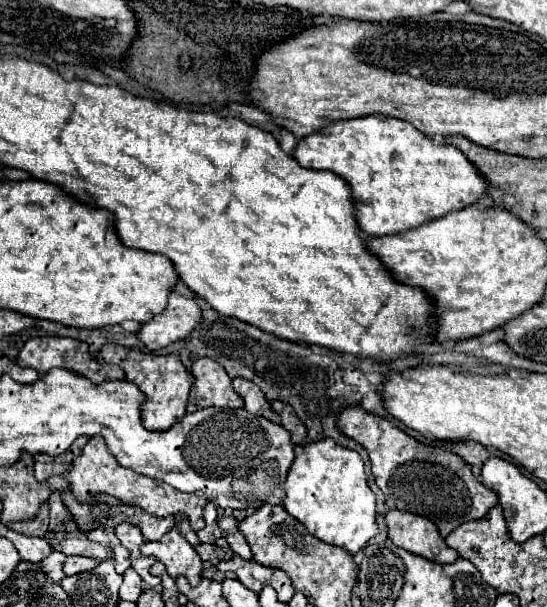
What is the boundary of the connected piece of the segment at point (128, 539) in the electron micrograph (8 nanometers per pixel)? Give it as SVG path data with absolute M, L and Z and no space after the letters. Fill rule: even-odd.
M121 523L121 525L115 527L115 535L119 537L119 541L121 541L123 547L127 547L133 555L139 555L137 551L139 551L139 547L145 543L145 539L143 539L141 531L139 531L135 525Z

